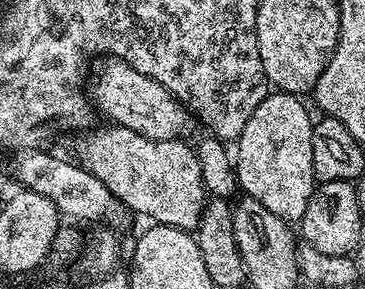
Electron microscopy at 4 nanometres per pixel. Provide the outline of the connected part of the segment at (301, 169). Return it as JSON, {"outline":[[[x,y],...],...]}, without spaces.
{"outline":[[[267,93],[236,140],[236,177],[241,193],[291,224],[301,223],[316,185],[312,164],[314,122],[302,102],[297,94]]]}

